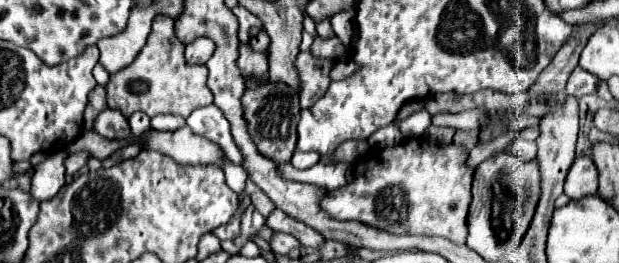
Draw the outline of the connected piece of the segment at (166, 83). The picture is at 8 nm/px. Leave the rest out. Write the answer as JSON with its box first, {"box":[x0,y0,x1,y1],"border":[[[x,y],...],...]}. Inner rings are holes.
{"box":[106,16,212,118],"border":[[[158,16],[152,24],[152,34],[148,36],[146,46],[136,56],[136,60],[112,74],[106,94],[108,94],[108,108],[120,110],[126,118],[134,112],[144,112],[150,118],[158,114],[178,114],[188,118],[196,108],[212,104],[212,92],[206,86],[208,68],[206,66],[190,66],[184,58],[184,44],[176,38],[174,20],[166,16]]]}

